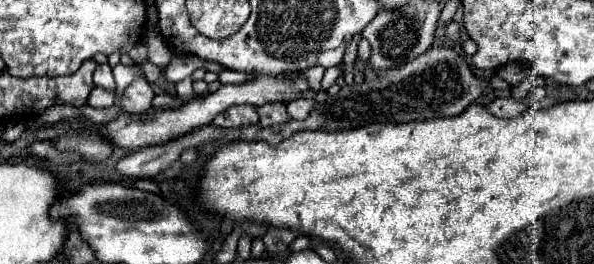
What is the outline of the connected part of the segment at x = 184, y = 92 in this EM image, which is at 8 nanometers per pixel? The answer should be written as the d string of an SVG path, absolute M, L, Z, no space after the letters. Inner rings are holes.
M185 78L185 80L181 80L179 84L175 84L175 90L177 90L177 96L179 98L183 98L183 100L191 100L191 98L195 98L197 94L193 92L193 88L191 88L191 78Z

